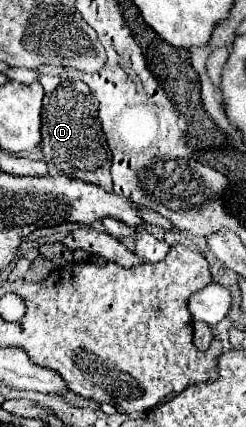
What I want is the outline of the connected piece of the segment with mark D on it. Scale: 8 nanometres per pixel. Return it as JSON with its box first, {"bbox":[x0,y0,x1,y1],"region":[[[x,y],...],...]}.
{"bbox":[41,81,113,193],"region":[[[63,81],[55,91],[45,93],[41,109],[41,151],[61,173],[101,185],[109,193],[113,191],[109,175],[111,151],[97,117],[97,101],[83,81]]]}

